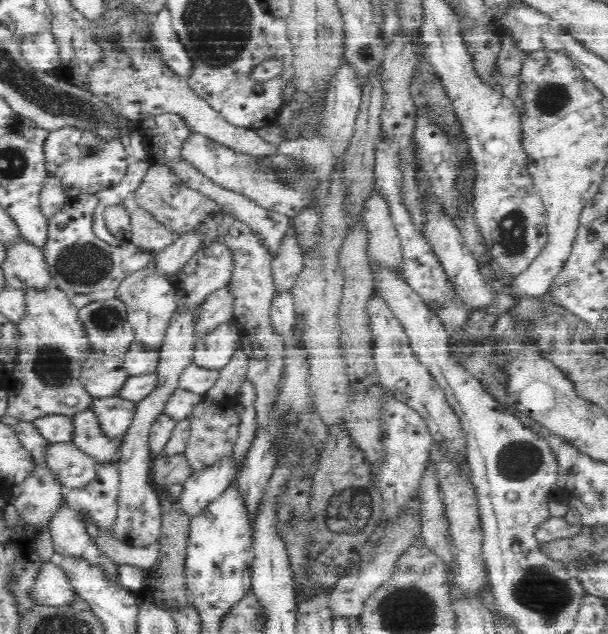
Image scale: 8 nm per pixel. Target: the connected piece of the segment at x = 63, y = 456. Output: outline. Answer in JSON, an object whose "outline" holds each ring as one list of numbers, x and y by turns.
{"outline":[[71,441,49,443,42,459,50,477,73,489,92,480,97,462]]}

